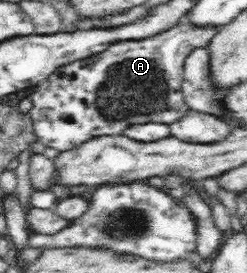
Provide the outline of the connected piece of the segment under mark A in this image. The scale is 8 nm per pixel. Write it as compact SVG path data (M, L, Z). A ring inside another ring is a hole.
M180 21L173 28L167 29L166 31L163 31L155 36L139 40L120 40L111 43L99 54L92 54L87 58L77 59L75 62L70 62L65 66L57 67L51 74L48 74L43 80L40 80L35 85L35 91L29 97L32 103L30 113L31 118L33 119L33 128L35 129L35 134L39 137L39 141L46 147L49 146L49 148L56 148L59 150L59 152L65 152L73 148L77 148L77 146L81 146L83 142L87 142L88 140L98 136L121 135L122 130L129 125L148 122L171 124L171 122L175 122L175 120L183 118L185 114L191 111L191 108L189 108L189 105L187 105L184 100L184 94L181 90L185 57L190 53L190 50L193 50L193 47L207 47L209 41L213 38L213 35L216 32L217 28L197 28L192 24L187 24L184 21Z

